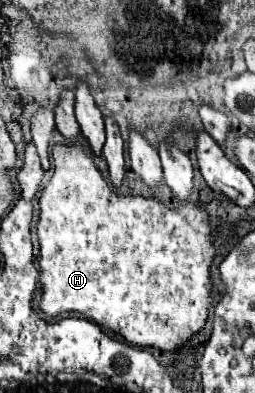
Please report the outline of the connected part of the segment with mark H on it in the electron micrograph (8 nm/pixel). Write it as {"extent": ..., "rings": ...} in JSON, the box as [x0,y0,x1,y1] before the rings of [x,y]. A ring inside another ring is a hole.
{"extent":[36,145,216,351],"rings":[[[54,145],[52,157],[56,161],[54,175],[48,181],[48,185],[42,189],[42,195],[38,199],[40,221],[36,227],[36,235],[40,241],[40,261],[38,261],[40,263],[40,283],[42,283],[40,309],[50,317],[56,317],[60,313],[80,313],[82,317],[122,335],[126,343],[138,345],[138,347],[154,347],[160,351],[176,351],[182,345],[186,345],[206,325],[208,309],[214,301],[214,285],[212,285],[212,275],[210,275],[210,263],[216,255],[216,249],[212,243],[210,217],[204,211],[204,207],[194,205],[194,203],[186,203],[186,205],[178,205],[178,207],[170,209],[168,205],[164,205],[160,195],[146,195],[144,197],[144,195],[130,195],[130,193],[116,191],[110,183],[106,183],[106,179],[102,177],[102,173],[94,165],[92,153],[86,153],[82,145]]]}

